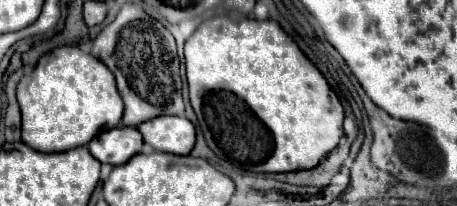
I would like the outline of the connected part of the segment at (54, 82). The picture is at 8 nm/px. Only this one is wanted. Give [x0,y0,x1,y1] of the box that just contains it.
[16,46,124,152]

